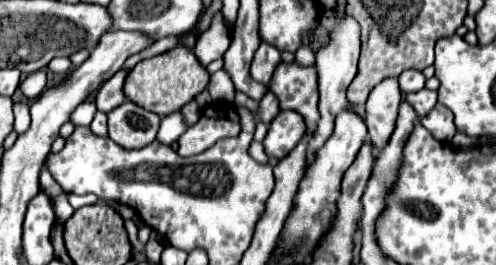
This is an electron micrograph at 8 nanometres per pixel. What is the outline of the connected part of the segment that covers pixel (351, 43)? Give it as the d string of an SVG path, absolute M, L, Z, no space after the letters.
M344 17L340 27L330 33L328 47L320 49L318 55L316 55L316 73L318 73L318 91L320 91L320 101L318 101L320 119L318 119L318 129L314 129L314 135L310 135L310 155L306 155L306 161L308 161L306 167L310 167L310 163L314 163L316 151L332 135L336 113L346 109L346 105L348 105L346 87L352 83L352 79L356 75L358 55L360 55L360 27L358 27L358 23L354 19Z

